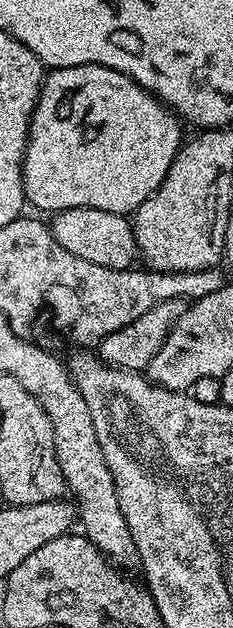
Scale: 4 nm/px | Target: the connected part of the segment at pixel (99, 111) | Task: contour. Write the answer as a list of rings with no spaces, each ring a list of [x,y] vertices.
[[[84,63],[78,67],[52,68],[45,76],[45,81],[41,85],[41,95],[33,110],[33,119],[29,123],[29,140],[25,146],[25,160],[21,166],[23,189],[28,206],[30,208],[38,207],[41,211],[49,211],[48,213],[90,207],[91,209],[103,209],[107,213],[128,216],[137,211],[139,205],[143,205],[143,201],[147,201],[147,197],[151,197],[151,193],[155,193],[155,189],[159,189],[159,185],[163,185],[167,171],[171,169],[177,156],[177,150],[180,149],[183,142],[181,127],[183,128],[182,120],[174,115],[160,99],[153,96],[151,92],[143,90],[131,77],[127,77],[115,69],[100,67],[94,63]]]

